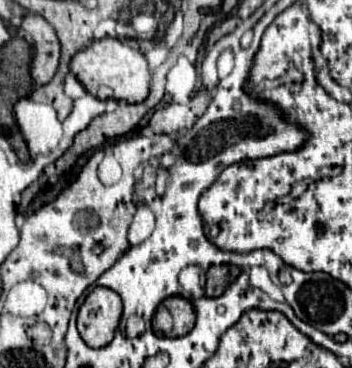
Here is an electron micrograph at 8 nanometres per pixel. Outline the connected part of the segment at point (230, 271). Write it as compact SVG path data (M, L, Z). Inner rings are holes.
M211 266L207 270L207 284L205 284L205 296L221 296L225 288L233 282L237 276L237 268L233 266Z

